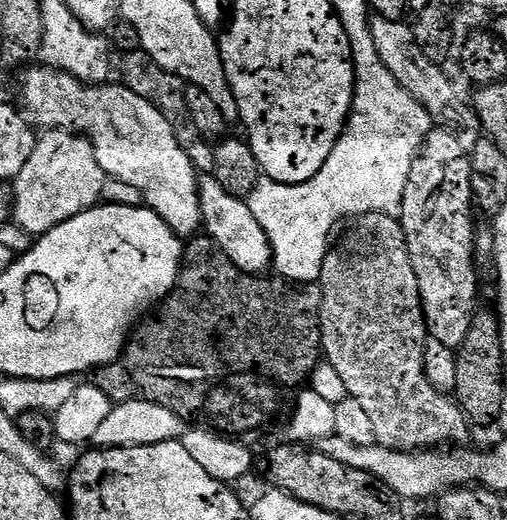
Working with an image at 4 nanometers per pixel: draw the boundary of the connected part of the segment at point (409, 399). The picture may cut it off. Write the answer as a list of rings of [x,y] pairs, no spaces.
[[[364,213],[353,222],[354,225],[333,247],[327,248],[326,255],[322,259],[322,275],[320,284],[322,287],[322,307],[320,310],[320,324],[322,327],[322,351],[325,360],[332,367],[336,367],[340,379],[344,379],[347,398],[355,400],[364,407],[364,412],[369,416],[376,431],[377,444],[389,449],[403,449],[406,453],[412,453],[420,449],[433,449],[435,447],[446,447],[451,443],[462,443],[468,430],[468,418],[453,396],[436,391],[426,374],[424,355],[426,354],[426,342],[428,330],[426,327],[426,316],[422,310],[422,296],[420,295],[420,283],[416,279],[416,271],[412,271],[412,259],[408,255],[406,236],[402,230],[402,223],[398,217],[387,213]]]

